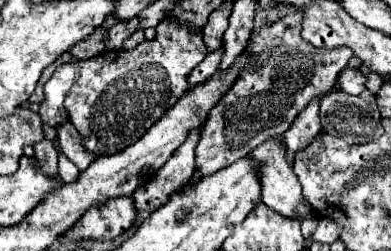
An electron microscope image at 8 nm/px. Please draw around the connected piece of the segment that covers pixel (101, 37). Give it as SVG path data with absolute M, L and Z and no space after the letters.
M94 30L94 34L90 34L90 38L86 38L86 42L78 42L78 46L74 46L72 54L78 60L88 60L94 58L102 52L106 52L106 42L108 42L108 30Z

